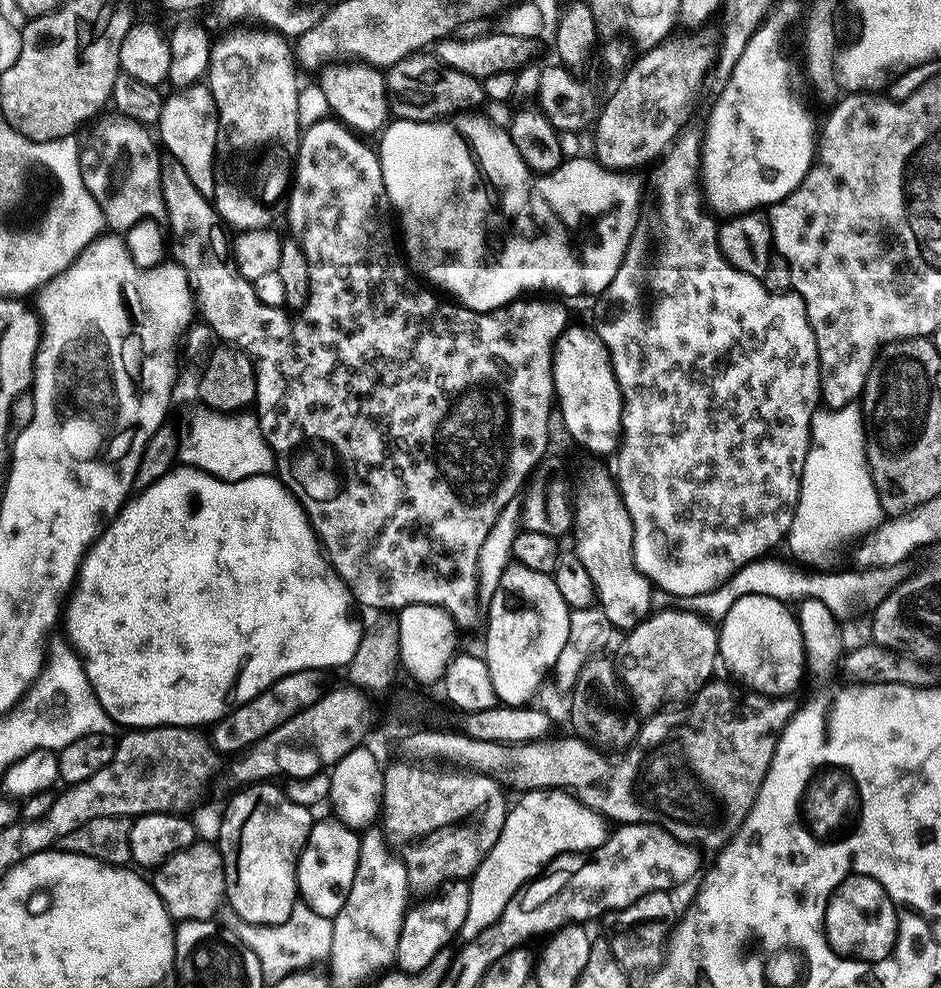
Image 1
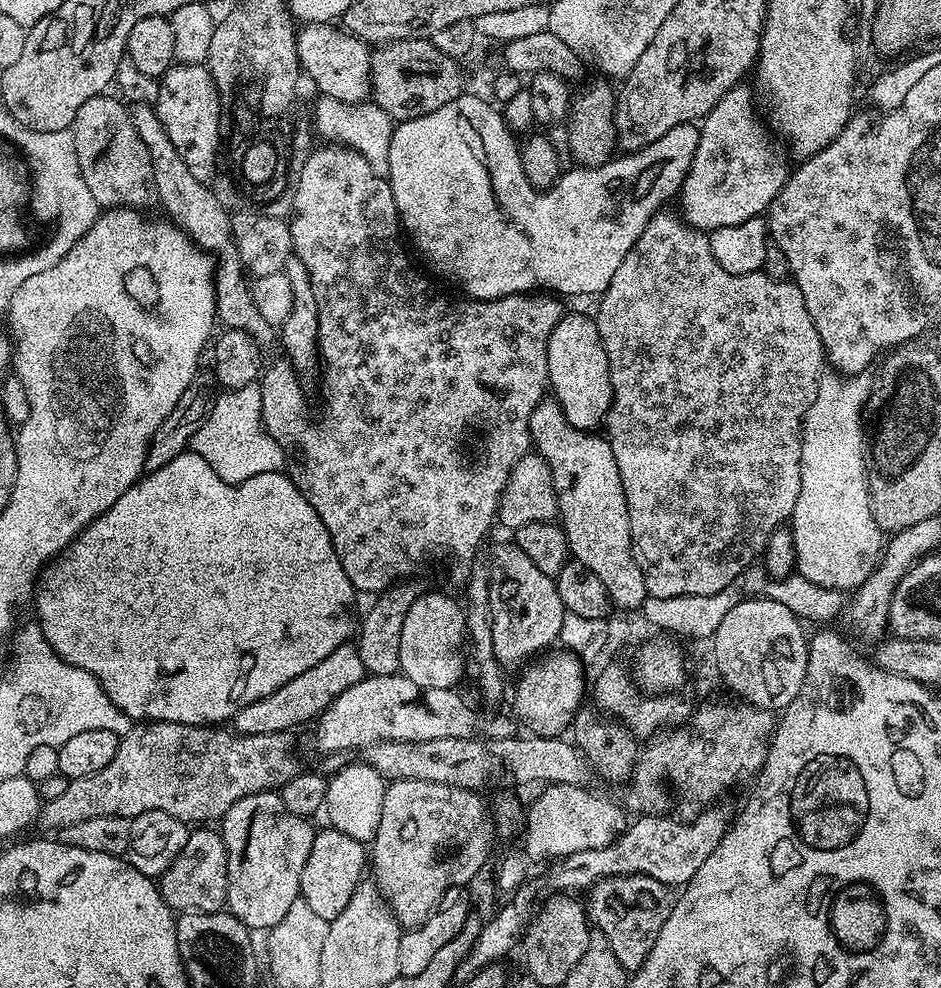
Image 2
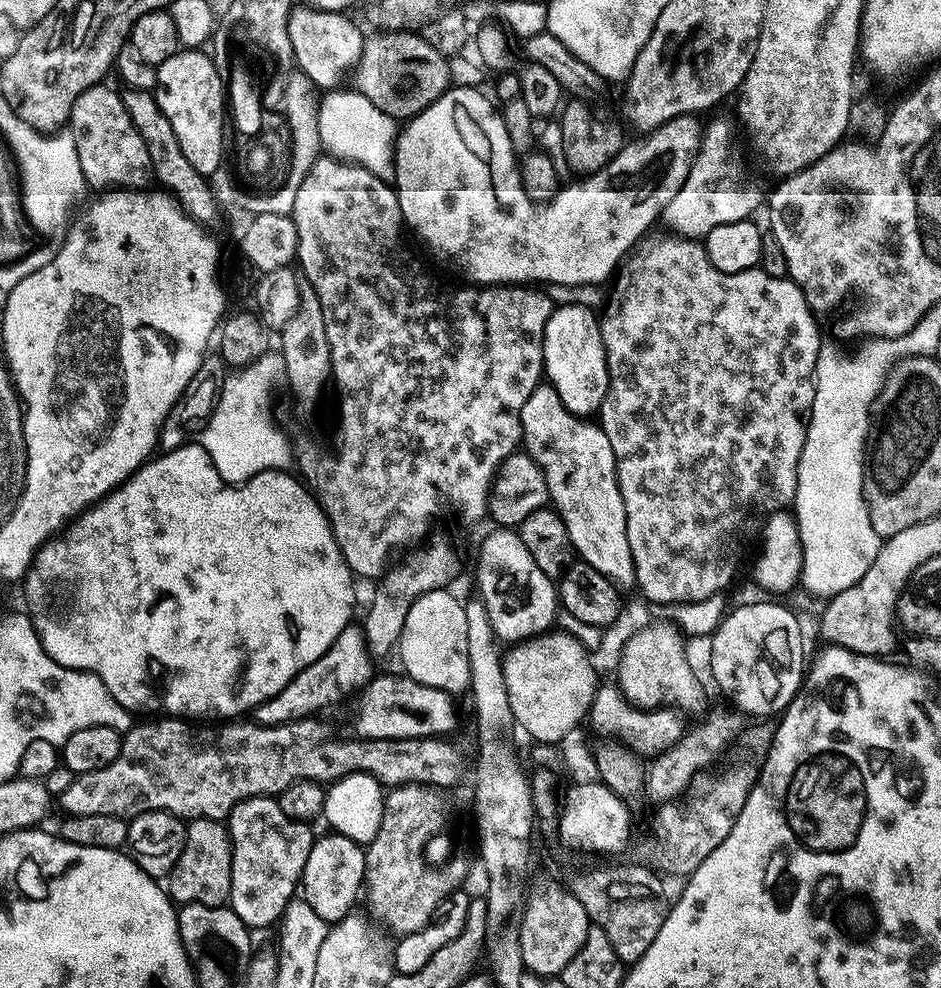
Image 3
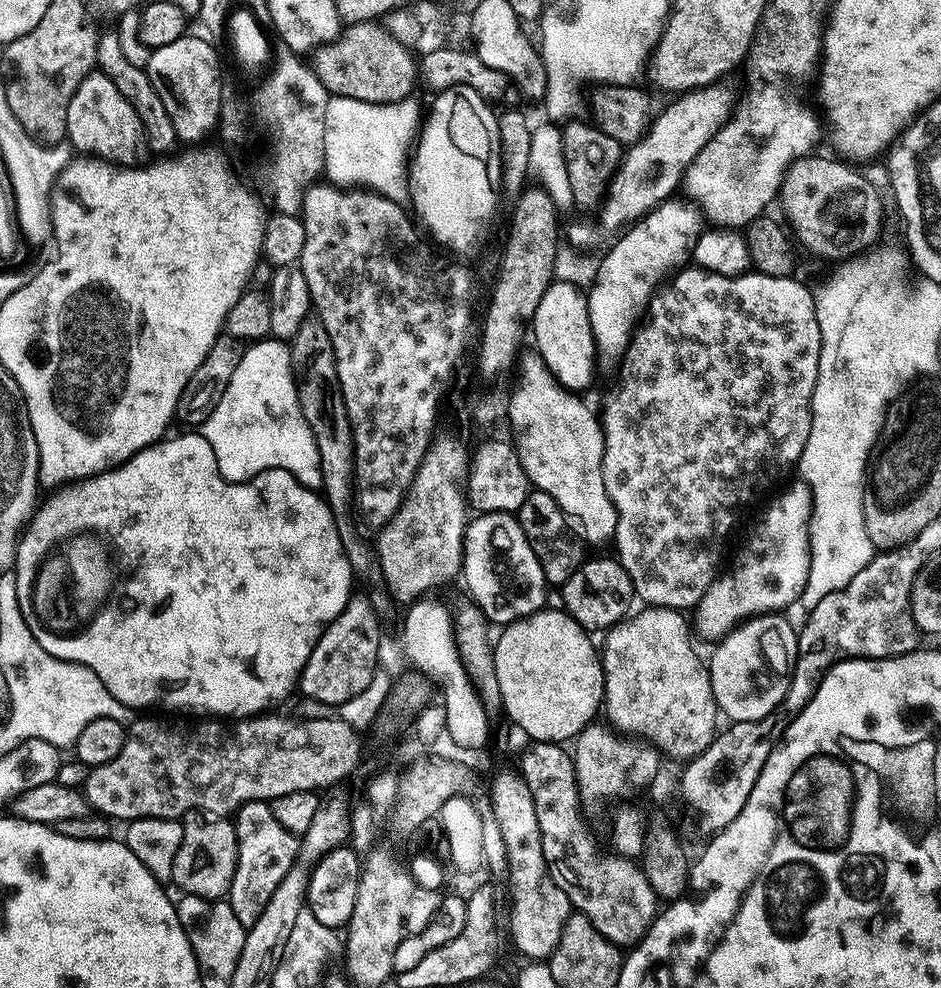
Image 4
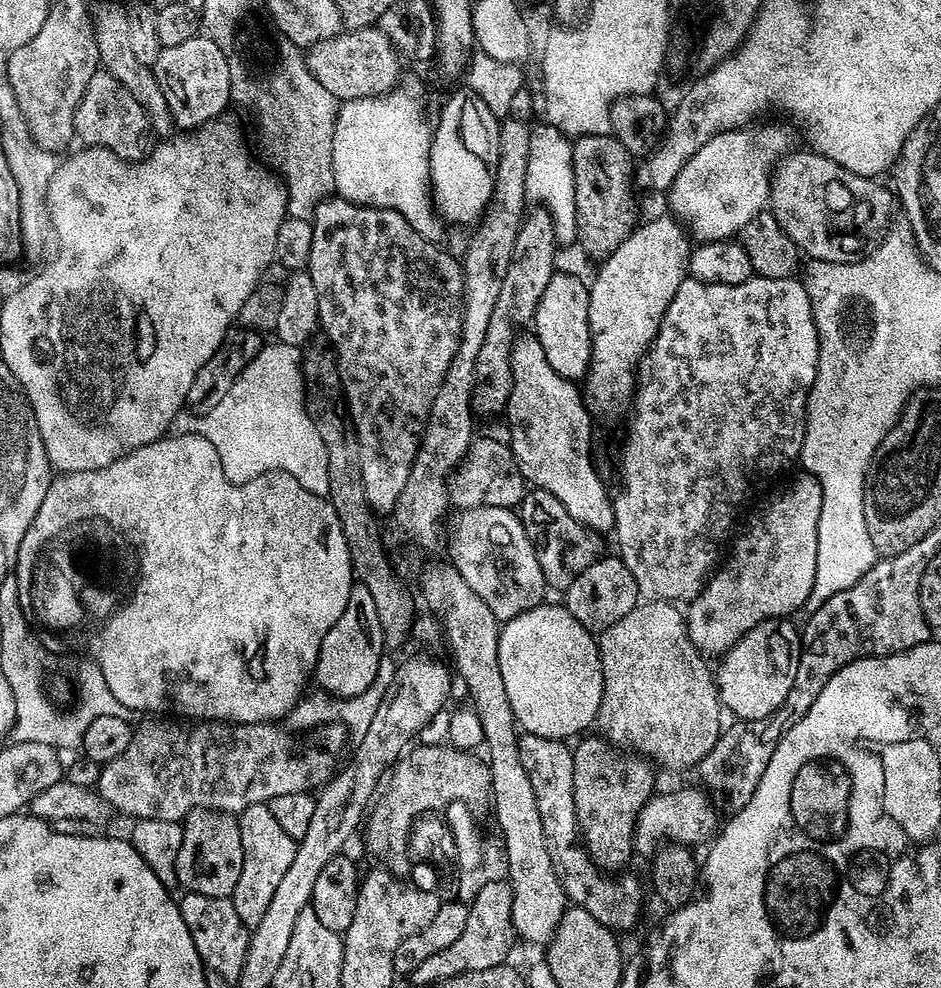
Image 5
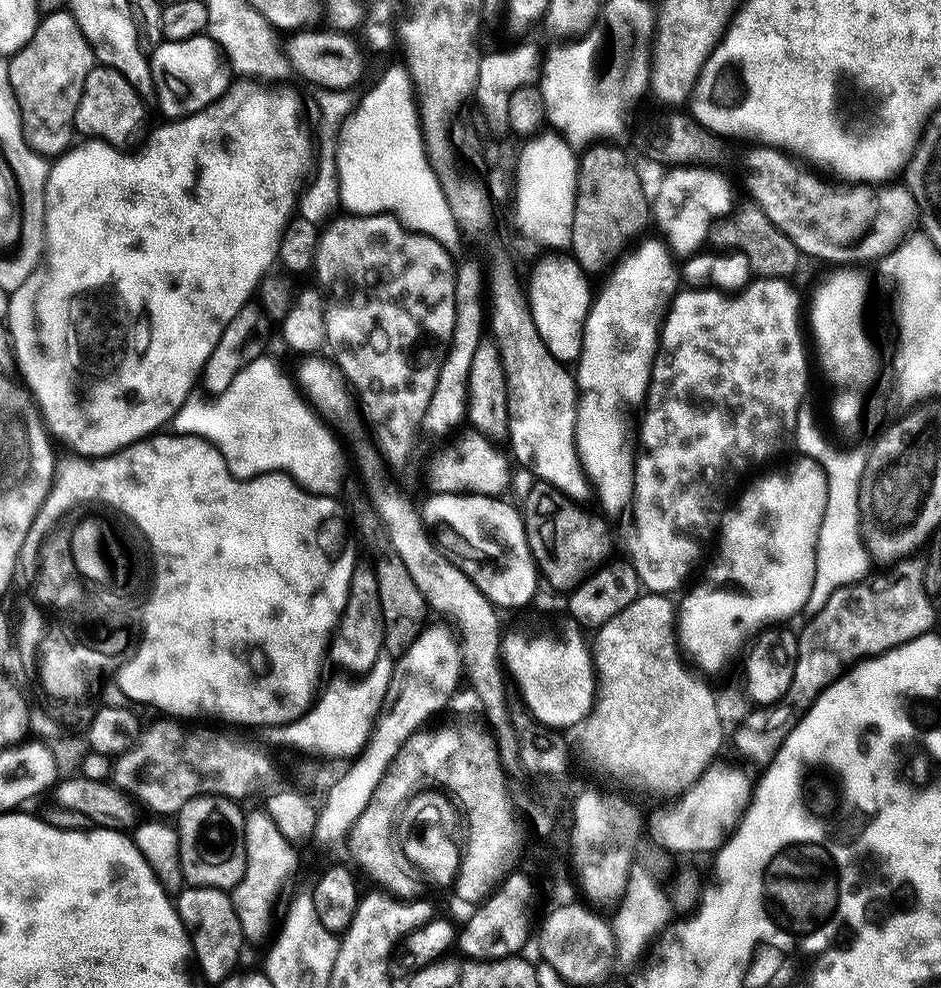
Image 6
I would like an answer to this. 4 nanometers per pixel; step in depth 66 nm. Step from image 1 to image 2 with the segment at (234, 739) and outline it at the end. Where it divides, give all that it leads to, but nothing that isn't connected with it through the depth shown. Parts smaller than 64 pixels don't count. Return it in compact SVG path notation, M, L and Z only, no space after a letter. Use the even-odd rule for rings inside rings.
M345 642L339 644L318 666L310 666L310 670L302 670L298 678L286 682L274 694L238 710L232 717L230 724L241 736L253 736L254 734L274 734L275 732L291 733L292 728L299 724L315 721L321 712L342 694L342 690L350 690L359 680L364 679L366 673L362 666L362 658L355 643Z

